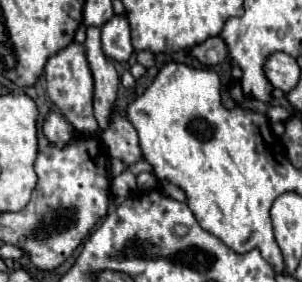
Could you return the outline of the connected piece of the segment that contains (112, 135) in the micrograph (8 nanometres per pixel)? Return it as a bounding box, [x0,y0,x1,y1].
[100,111,142,165]

